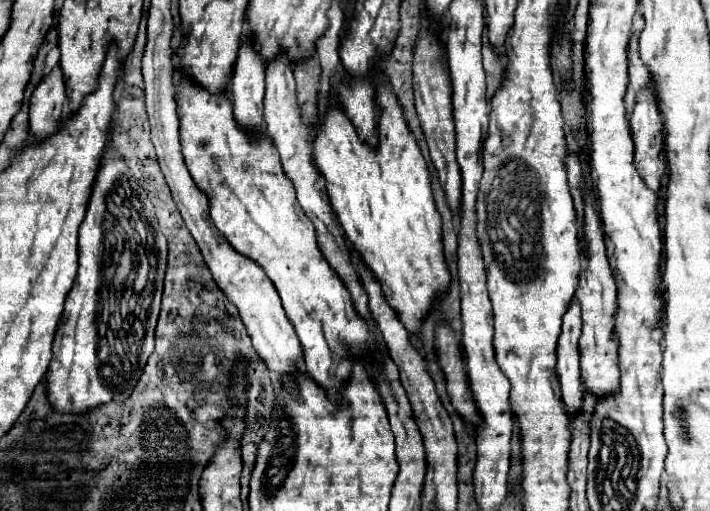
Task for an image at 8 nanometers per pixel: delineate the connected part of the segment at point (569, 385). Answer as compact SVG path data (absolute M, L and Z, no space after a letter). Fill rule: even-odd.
M571 303L563 317L563 333L557 347L557 375L561 381L563 403L571 415L583 411L583 383L579 371L579 337L581 337L581 309Z

